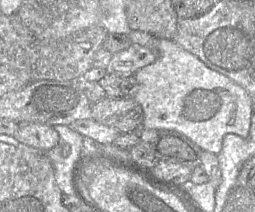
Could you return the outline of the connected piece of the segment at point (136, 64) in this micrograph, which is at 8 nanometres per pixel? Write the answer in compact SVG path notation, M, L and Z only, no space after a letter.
M132 43L127 49L112 54L109 71L119 76L133 76L156 59L157 54L152 49Z

